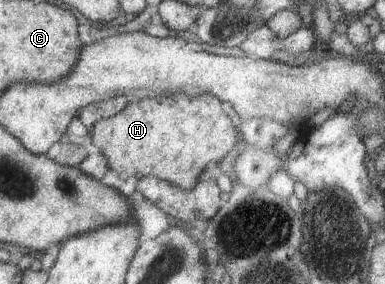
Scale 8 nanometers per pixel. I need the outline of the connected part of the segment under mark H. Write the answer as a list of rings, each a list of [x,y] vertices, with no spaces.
[[[209,93],[195,98],[189,94],[169,94],[132,99],[117,116],[97,122],[91,137],[120,179],[153,176],[183,190],[195,190],[205,168],[211,162],[219,166],[219,160],[237,144],[237,130],[223,110],[223,101]]]

